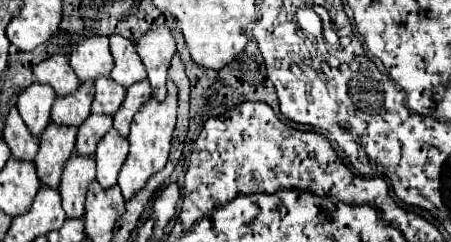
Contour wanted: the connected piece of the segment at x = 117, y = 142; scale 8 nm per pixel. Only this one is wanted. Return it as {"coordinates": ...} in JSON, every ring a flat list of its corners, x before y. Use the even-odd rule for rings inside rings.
{"coordinates":[[111,129,97,147,97,181,103,189,111,189,117,185,117,175,127,159,129,143,115,129]]}

